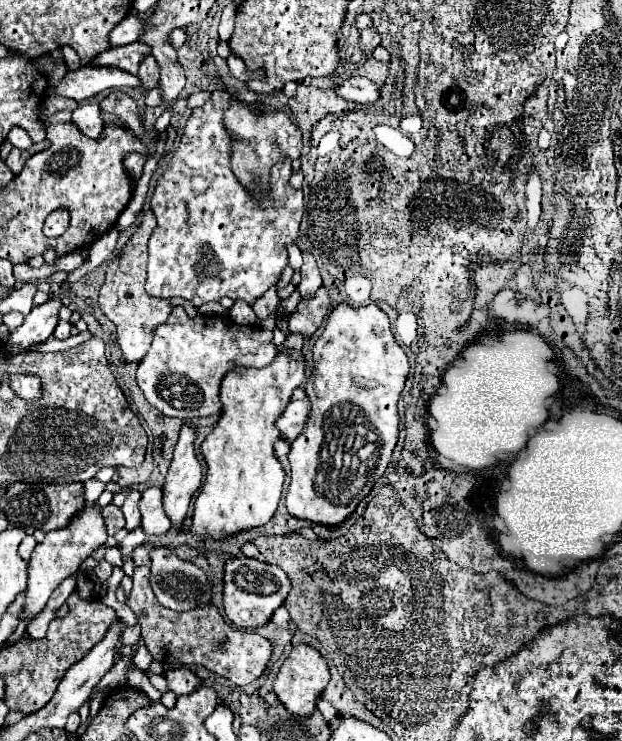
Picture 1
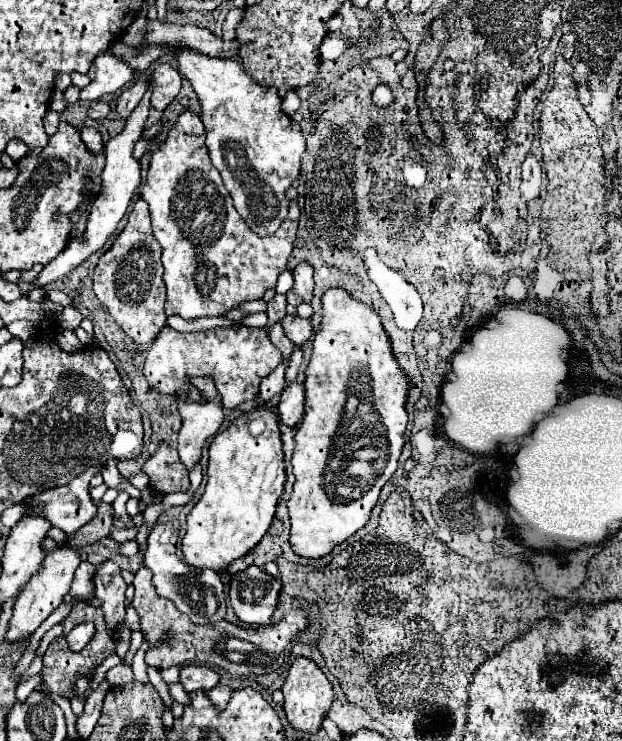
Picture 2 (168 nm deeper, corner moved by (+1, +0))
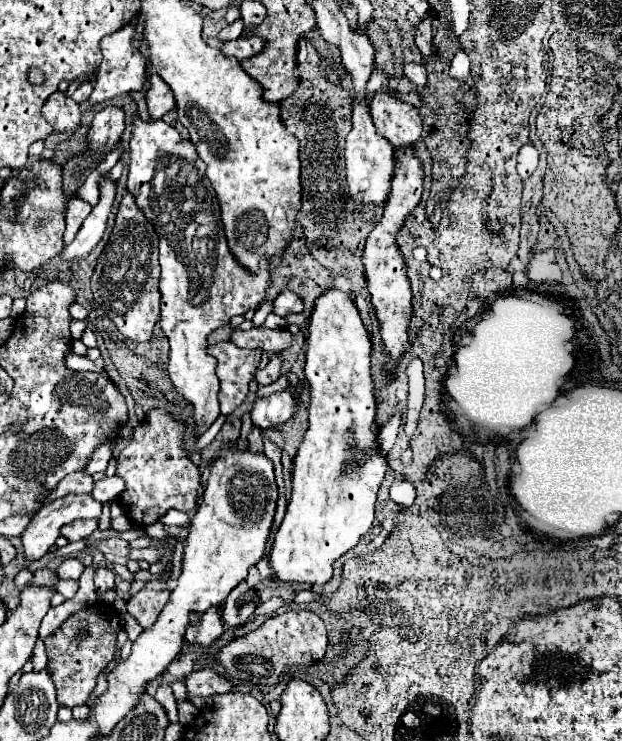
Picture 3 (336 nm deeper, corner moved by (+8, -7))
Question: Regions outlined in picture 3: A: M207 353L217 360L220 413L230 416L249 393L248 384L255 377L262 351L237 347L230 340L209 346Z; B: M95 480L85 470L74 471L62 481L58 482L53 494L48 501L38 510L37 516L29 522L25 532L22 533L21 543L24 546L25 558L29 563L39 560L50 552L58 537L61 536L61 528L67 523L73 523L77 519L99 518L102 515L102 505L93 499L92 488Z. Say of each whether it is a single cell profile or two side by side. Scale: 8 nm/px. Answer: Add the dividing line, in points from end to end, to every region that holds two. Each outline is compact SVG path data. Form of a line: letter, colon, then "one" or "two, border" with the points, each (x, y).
A: one
B: two, border (89, 494), (66, 494), (48, 501)

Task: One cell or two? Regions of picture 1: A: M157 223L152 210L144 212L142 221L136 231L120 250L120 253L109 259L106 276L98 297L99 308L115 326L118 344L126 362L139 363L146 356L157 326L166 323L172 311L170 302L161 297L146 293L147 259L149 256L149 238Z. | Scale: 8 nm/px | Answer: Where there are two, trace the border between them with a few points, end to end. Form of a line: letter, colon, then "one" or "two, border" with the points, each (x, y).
A: one

